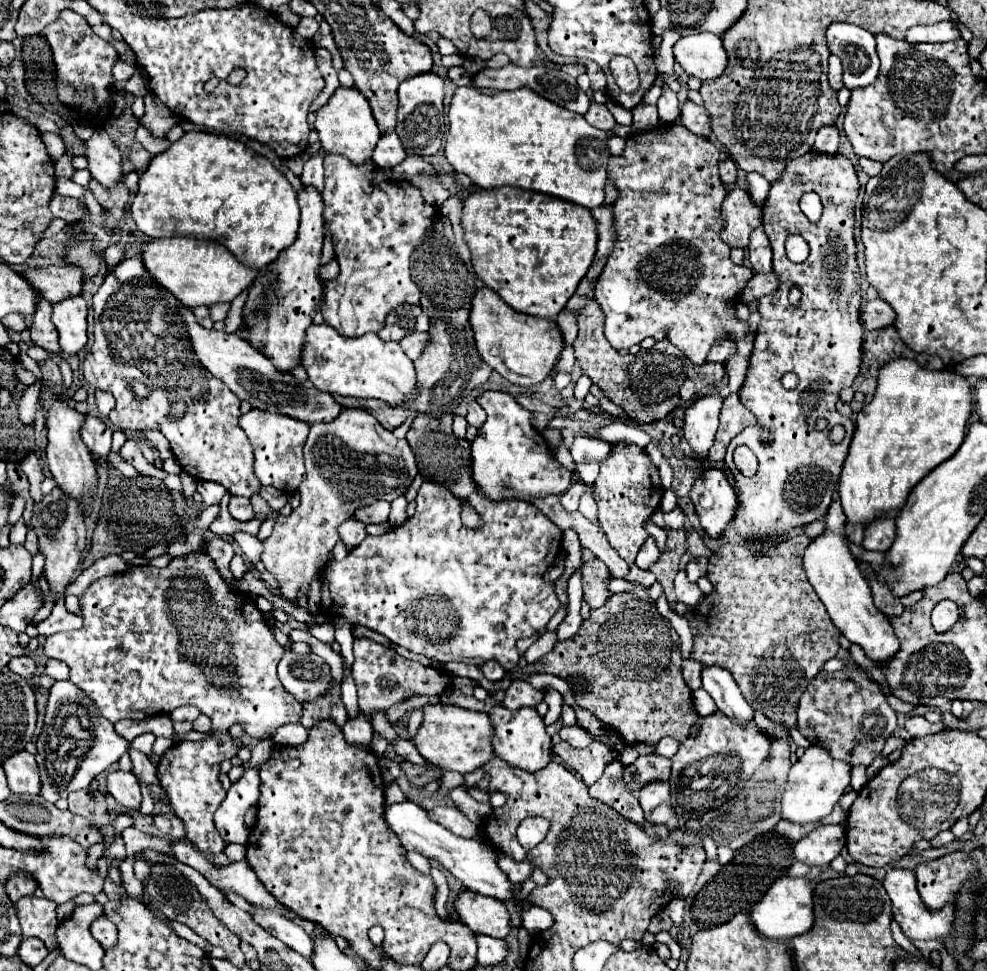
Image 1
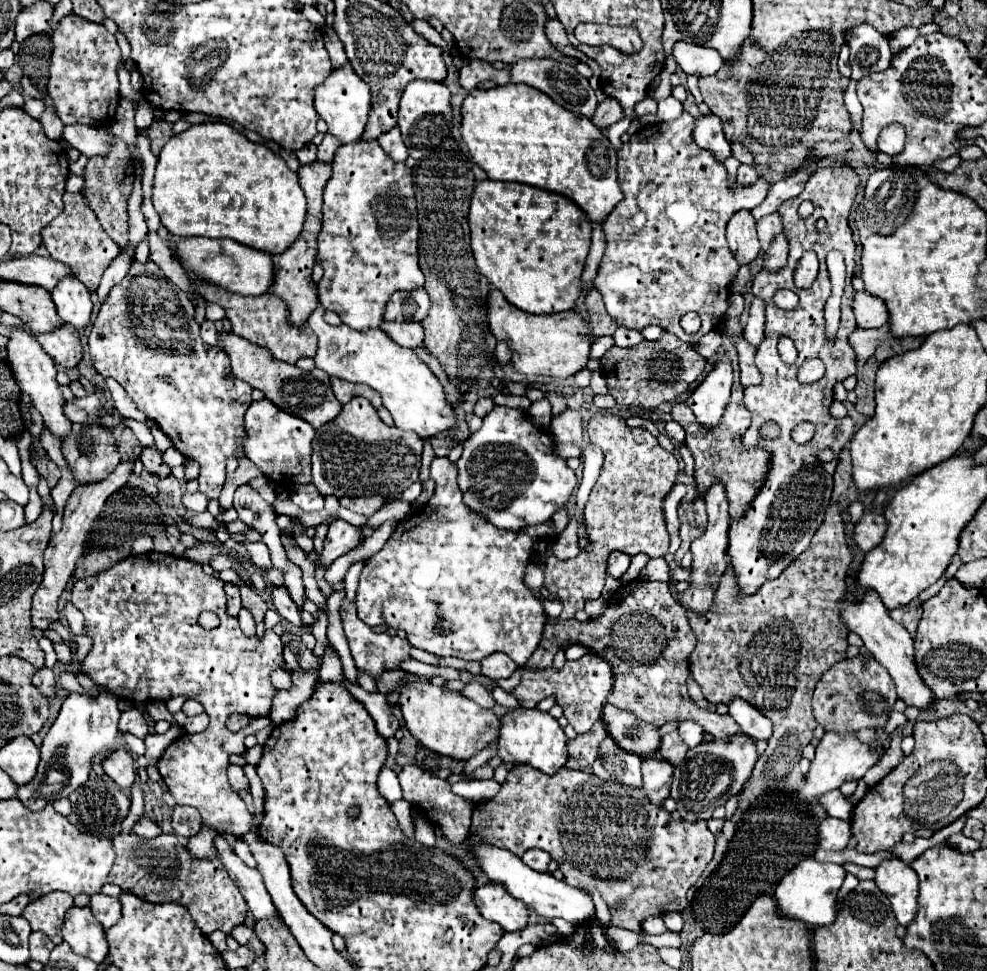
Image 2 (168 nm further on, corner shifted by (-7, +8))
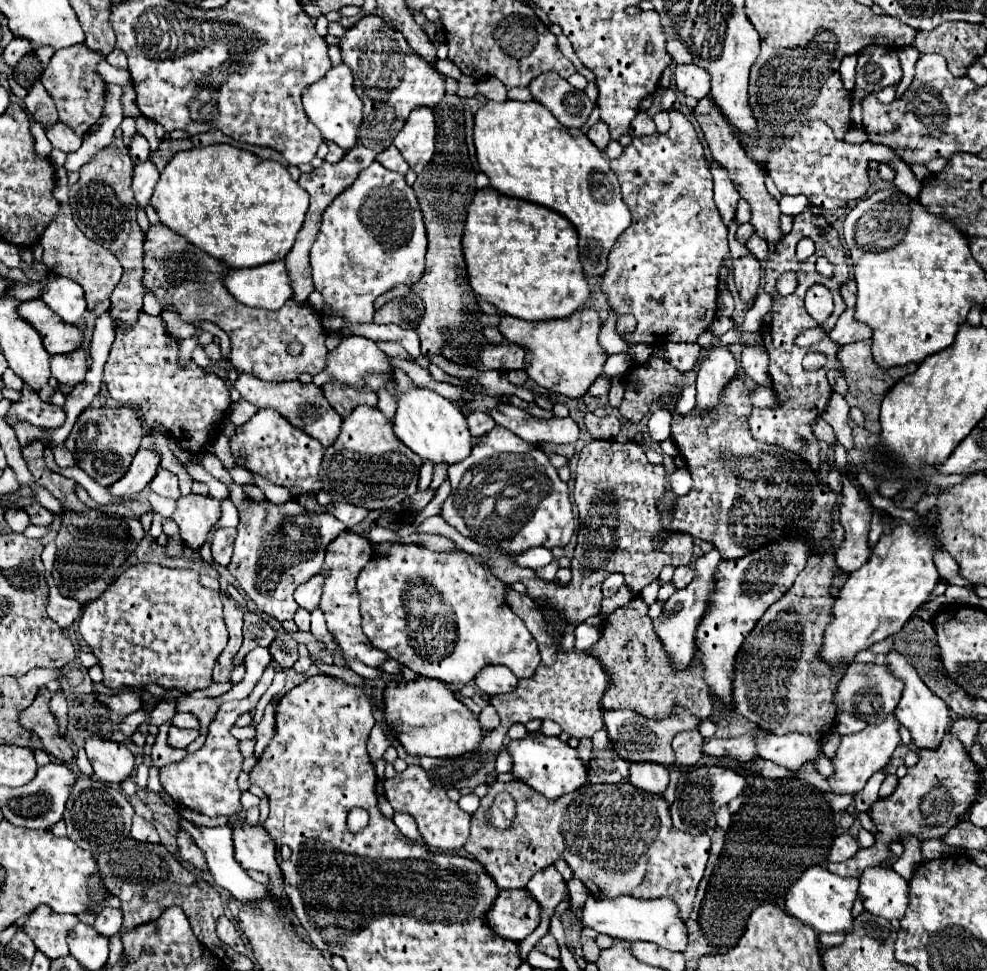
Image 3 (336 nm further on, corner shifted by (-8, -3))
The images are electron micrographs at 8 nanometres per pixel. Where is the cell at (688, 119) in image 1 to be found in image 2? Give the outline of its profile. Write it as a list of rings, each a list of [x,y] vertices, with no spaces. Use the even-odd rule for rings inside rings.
[[[702,115],[696,119],[696,129],[694,129],[694,141],[710,151],[714,159],[724,163],[732,153],[730,153],[730,141],[726,141],[724,131],[722,131],[722,121],[716,115]]]

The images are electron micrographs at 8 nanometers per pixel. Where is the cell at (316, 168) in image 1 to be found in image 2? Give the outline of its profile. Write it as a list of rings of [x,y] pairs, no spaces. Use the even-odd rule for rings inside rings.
[[[326,133],[324,139],[322,139],[322,143],[320,143],[320,147],[318,147],[318,159],[320,159],[320,161],[332,161],[334,151],[336,151],[340,145],[342,145],[342,143],[336,141],[334,135]]]

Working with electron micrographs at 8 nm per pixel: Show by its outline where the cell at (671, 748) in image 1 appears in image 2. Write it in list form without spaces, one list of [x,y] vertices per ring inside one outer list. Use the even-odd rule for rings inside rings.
[[[682,721],[678,727],[678,733],[688,747],[696,747],[698,743],[704,741],[704,729],[694,721]]]

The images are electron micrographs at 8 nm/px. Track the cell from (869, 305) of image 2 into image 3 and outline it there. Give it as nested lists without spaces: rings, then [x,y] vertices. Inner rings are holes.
[[[847,308],[843,316],[839,318],[839,322],[835,324],[835,328],[831,330],[831,338],[835,338],[835,342],[839,342],[841,346],[859,342],[859,340],[867,340],[871,338],[871,326],[855,318],[855,308]]]

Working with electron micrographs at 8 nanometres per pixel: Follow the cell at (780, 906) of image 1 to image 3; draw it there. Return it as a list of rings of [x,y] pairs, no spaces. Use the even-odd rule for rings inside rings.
[[[811,866],[803,872],[799,882],[791,886],[785,898],[785,908],[791,916],[811,926],[815,932],[851,932],[851,908],[857,898],[859,878],[841,878],[821,866]]]

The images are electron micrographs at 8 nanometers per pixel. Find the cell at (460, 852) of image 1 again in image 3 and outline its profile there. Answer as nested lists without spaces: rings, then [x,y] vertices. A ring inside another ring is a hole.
[[[589,896],[581,918],[577,920],[583,928],[593,928],[595,932],[603,932],[609,936],[617,936],[621,940],[647,940],[653,944],[659,944],[669,950],[683,952],[687,946],[687,928],[679,918],[677,906],[667,900],[639,900],[631,896],[619,896],[619,898],[593,898]]]

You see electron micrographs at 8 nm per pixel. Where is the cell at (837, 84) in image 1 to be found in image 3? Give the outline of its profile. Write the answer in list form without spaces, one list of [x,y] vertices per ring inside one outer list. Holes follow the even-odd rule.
[[[845,56],[841,60],[839,74],[841,74],[845,90],[853,90],[853,86],[855,86],[855,62],[857,62],[857,56]]]

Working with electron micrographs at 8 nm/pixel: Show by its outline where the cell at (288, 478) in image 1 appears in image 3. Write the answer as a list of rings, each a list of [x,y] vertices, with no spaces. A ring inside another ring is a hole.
[[[257,410],[257,414],[249,422],[237,428],[237,436],[231,438],[231,450],[241,456],[243,466],[249,472],[287,488],[293,496],[317,494],[321,490],[317,472],[325,448],[315,438],[283,420],[277,410]]]

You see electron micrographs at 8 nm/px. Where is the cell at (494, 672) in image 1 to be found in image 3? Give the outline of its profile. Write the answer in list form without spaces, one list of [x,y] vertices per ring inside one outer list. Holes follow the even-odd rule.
[[[487,666],[475,676],[475,684],[481,692],[495,696],[513,692],[517,686],[517,676],[507,666]]]

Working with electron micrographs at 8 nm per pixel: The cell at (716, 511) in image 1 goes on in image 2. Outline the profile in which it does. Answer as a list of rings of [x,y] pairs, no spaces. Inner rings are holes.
[[[716,483],[714,487],[708,489],[706,497],[706,507],[708,507],[708,527],[706,531],[692,541],[690,545],[690,553],[692,553],[692,575],[688,579],[688,589],[678,593],[678,601],[682,607],[686,607],[688,611],[694,611],[696,615],[704,615],[710,607],[712,607],[712,595],[716,591],[716,585],[720,583],[722,573],[726,571],[728,565],[728,555],[726,555],[726,547],[728,547],[728,529],[730,529],[730,515],[728,515],[728,501],[726,501],[726,491],[722,487],[722,483]]]

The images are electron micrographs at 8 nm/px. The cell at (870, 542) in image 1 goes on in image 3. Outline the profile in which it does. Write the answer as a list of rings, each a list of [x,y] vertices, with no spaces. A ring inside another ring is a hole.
[[[845,480],[843,492],[843,510],[841,522],[845,528],[843,546],[837,550],[837,566],[845,572],[861,568],[871,554],[869,546],[869,524],[871,524],[871,506],[861,500],[855,484]]]

